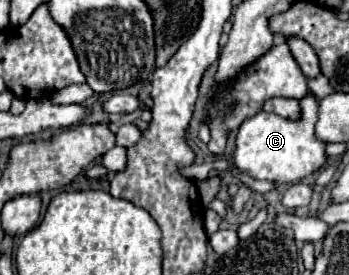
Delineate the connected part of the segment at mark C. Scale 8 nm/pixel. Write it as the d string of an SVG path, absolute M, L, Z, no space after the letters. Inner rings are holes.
M308 94L300 100L300 118L290 120L272 112L258 112L248 118L236 136L236 148L232 152L232 162L244 174L256 180L270 180L280 184L294 184L320 170L326 160L326 142L316 138L314 124L318 120L318 98Z

